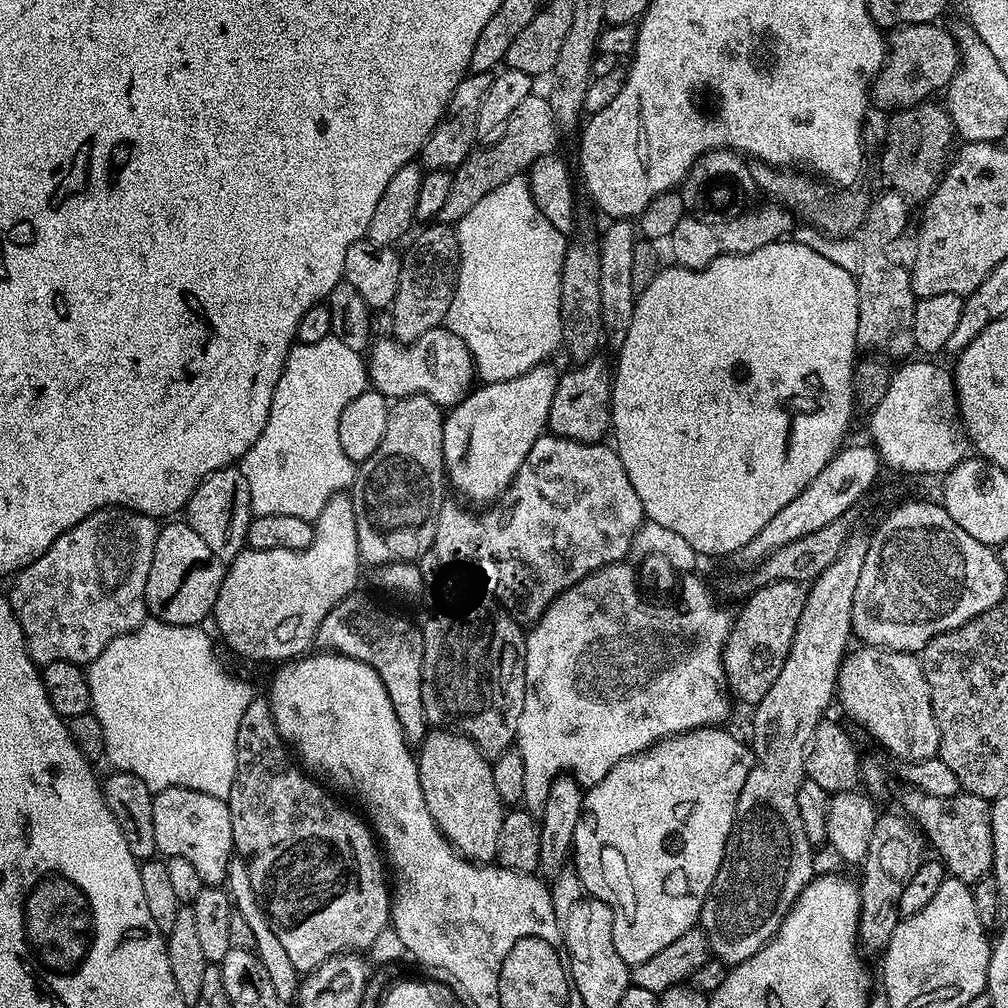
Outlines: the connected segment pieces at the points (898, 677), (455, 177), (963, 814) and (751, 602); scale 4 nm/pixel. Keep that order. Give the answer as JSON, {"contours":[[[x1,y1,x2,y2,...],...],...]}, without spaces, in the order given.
{"contours":[[[860,646,860,649,849,651,840,661,836,678,835,699,840,700,844,712,856,724,861,724,886,751,897,756,903,762,933,759,940,751,938,722,930,702,930,690,926,682,924,665,919,655,911,652,888,652,885,648]],[[539,94,525,98,514,109,514,114,510,114,508,123,504,125,502,129,504,137,494,141,489,148,483,146,473,148,472,153,452,172,450,195,442,205,439,223,456,225,462,218,466,218,466,213,480,199,490,194,490,190,502,186,502,182,510,178,527,173,532,164,538,162,538,158,553,155,555,148,552,147,556,144,556,132,558,133,558,125,547,99]],[[909,787,900,796,900,804,905,813,918,825,920,832,944,866,951,879,975,886,992,871,994,862,994,834,992,833,992,805,963,790,950,798,928,796,919,788]],[[776,580,757,588,743,601,740,616,735,617,732,633,724,643,724,674,726,687,737,701,756,705,766,698,766,690,774,686,778,673,790,654,802,606,806,606,808,593,805,585,789,580]]]}

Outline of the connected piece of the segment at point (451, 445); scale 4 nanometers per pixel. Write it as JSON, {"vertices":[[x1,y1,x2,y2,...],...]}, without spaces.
{"vertices":[[545,362,534,366,526,374,509,380,499,380,493,384,487,382,473,387,461,404,456,404,444,417,444,471,449,485,452,484,468,500,479,506,488,506,499,500,509,484,518,474,522,462,526,462,526,454,534,446,539,436,545,435,550,414,550,402,554,398,554,390,558,372]]}

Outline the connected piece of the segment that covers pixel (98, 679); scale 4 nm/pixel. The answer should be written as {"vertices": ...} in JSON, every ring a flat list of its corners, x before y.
{"vertices":[[145,619,138,628,126,633,124,636,114,638,98,658,94,658,91,664,87,665,86,675,90,694,92,695,92,707,90,709,93,716,102,722,102,734,106,737,104,756,118,772,129,772,142,782,155,794,167,788,190,788,198,790,202,794,210,794,219,800,227,800,230,790,234,786,234,774,236,773,236,739,238,738,238,726,242,722,242,714,246,714,246,706,254,699,252,688,240,676,231,676,224,669,222,661,216,657,216,648,212,645,210,637,204,633,203,627,195,624,167,624,161,620]]}

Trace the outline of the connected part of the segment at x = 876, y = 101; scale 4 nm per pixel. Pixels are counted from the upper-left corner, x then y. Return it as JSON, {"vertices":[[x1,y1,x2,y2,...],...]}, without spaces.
{"vertices":[[939,23,905,24,893,29,886,40,887,60,870,89,871,103,882,110,900,111,923,103,932,92,947,87,960,65,955,35]]}

